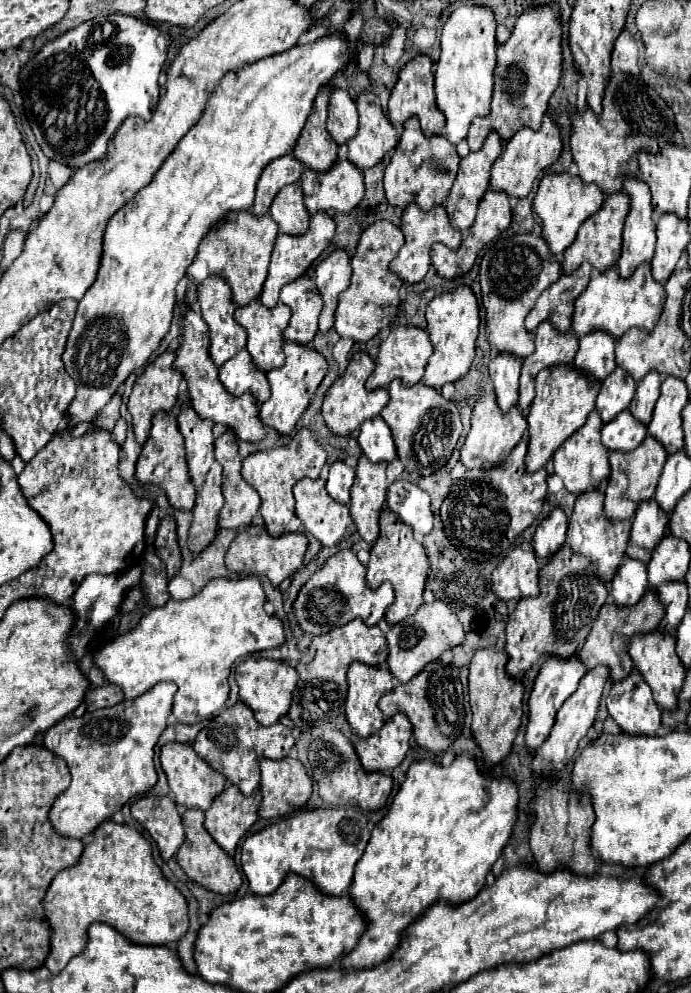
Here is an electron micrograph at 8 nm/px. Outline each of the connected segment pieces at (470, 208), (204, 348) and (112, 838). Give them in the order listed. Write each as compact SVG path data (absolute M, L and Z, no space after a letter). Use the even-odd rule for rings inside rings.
M491 132L491 134L487 136L487 140L483 142L481 150L469 152L469 154L459 162L459 172L457 172L455 184L453 184L453 188L449 190L449 196L447 196L447 216L449 216L451 226L457 228L459 232L465 232L465 230L471 228L473 218L475 218L475 212L477 212L477 204L479 204L481 196L487 192L487 188L489 188L491 166L493 166L493 162L497 160L499 152L501 152L501 138L497 136L497 132Z
M187 308L187 312L185 312L183 336L185 336L185 340L183 340L181 348L177 350L175 368L181 370L183 378L187 380L189 396L191 396L191 404L193 404L195 412L201 418L209 418L217 424L231 426L237 432L239 440L261 442L265 438L265 426L259 418L255 396L249 392L245 392L243 396L233 396L223 388L223 384L217 378L217 366L213 364L213 360L209 356L209 328L207 328L205 320L201 318L201 314L193 312L191 308Z
M113 820L103 822L93 832L93 842L85 846L85 852L77 866L65 868L53 878L43 904L45 904L45 914L51 924L51 932L53 932L51 952L45 960L45 968L49 968L51 974L61 972L71 958L75 958L81 950L85 950L85 944L89 940L87 930L93 922L109 924L137 944L159 944L159 946L181 940L189 928L187 900L163 876L159 866L153 862L149 840L143 834L139 834L135 828L129 828L127 824L115 824Z

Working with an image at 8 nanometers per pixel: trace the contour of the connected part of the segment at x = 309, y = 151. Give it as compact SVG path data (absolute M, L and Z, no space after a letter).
M323 88L315 98L313 110L305 122L305 128L293 148L297 160L301 160L309 170L325 172L337 160L339 146L333 142L329 132L325 132L325 116L327 116L327 100L333 88Z

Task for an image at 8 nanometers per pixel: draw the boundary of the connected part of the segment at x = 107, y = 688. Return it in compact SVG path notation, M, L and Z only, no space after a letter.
M105 684L105 686L93 688L93 690L89 690L87 696L85 696L87 710L107 708L107 706L113 706L113 704L119 704L119 702L123 702L123 692L121 692L121 688L115 686L115 684Z

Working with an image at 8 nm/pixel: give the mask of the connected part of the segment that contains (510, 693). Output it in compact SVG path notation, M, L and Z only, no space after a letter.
M497 646L477 650L469 664L469 704L473 712L471 730L473 730L475 742L485 754L487 766L497 764L511 752L511 746L523 716L525 688L521 680L515 680L505 672L505 664L507 664L507 652Z

